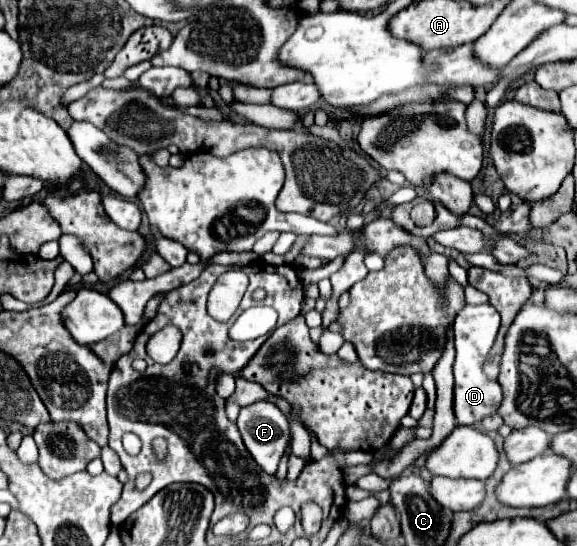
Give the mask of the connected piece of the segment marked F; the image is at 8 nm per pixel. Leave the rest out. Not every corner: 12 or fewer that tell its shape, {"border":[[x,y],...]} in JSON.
{"border":[[272,403],[240,409],[238,429],[254,461],[274,475],[290,441]]}

